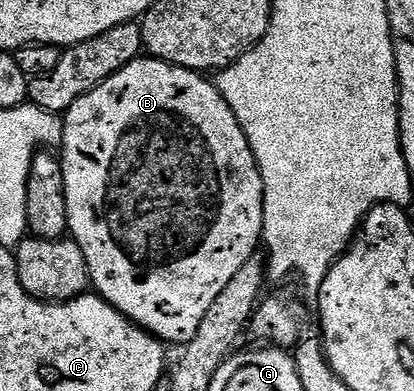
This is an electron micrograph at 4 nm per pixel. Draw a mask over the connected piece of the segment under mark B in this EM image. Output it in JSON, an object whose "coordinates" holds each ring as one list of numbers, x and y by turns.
{"coordinates":[[152,58,132,60,127,66,123,66,123,70,111,74,111,78,107,78,102,84,95,86,95,90,83,94,83,98,79,98,79,102,75,102,75,106,71,106,64,112,63,123,61,125,59,159,61,161,61,169,63,170,63,186,67,194,68,235,77,243,79,250,83,250,83,258,87,258,89,279,92,287,95,289,96,295,102,296,110,306,122,312,132,324,139,325,143,331,150,332,152,336,157,337,158,340,164,342,166,345,189,345,191,338,195,338,195,330,199,330,199,322,203,322,208,308,215,303,215,298,219,298,219,293,227,287,227,282,231,282,231,278,235,278,235,274,239,274,239,270,243,270,243,266,247,266,247,262,258,251,265,231,265,227,263,226,263,178,261,177,260,170,257,169,255,154,251,150,247,134,243,134,243,130,237,121,237,115,235,115,231,110,231,106,223,98,223,94,218,90,216,83,212,79,206,78,200,72,194,72,191,68,181,68,178,64,168,64,165,60,154,60]]}

